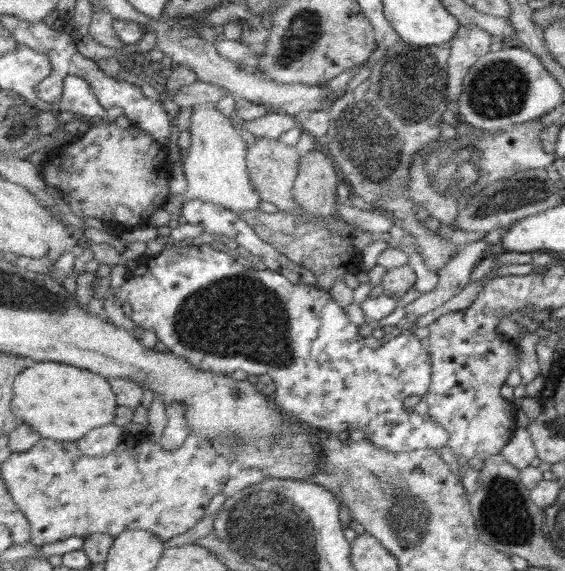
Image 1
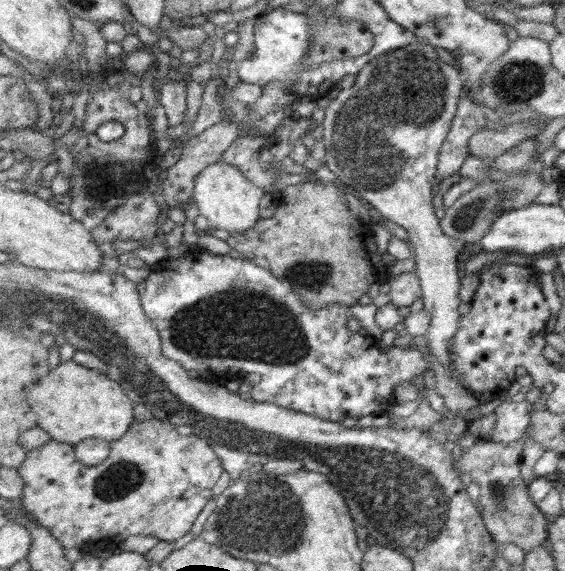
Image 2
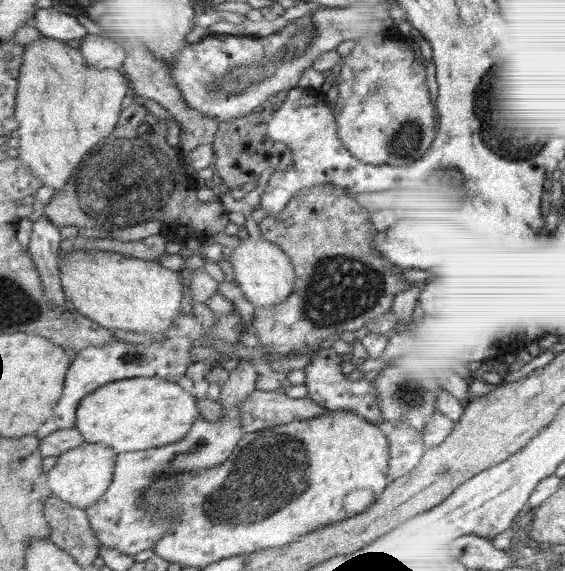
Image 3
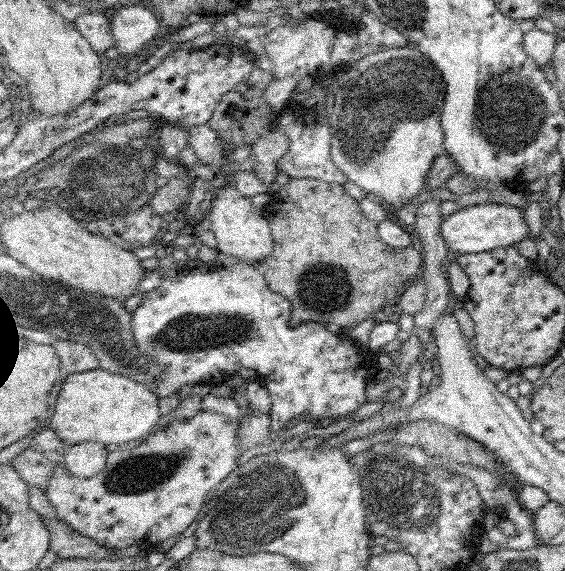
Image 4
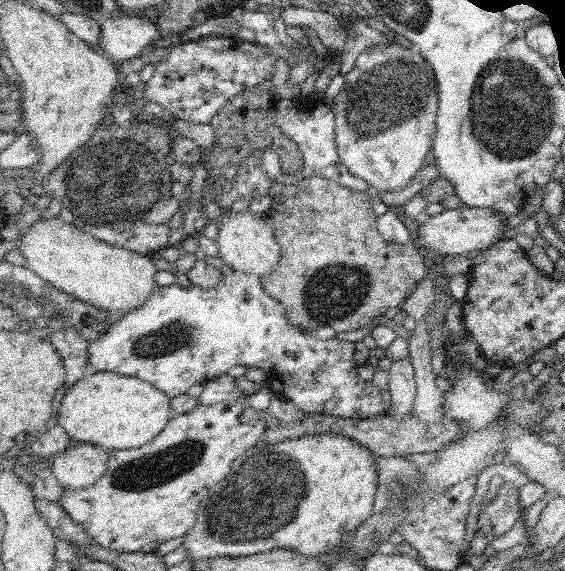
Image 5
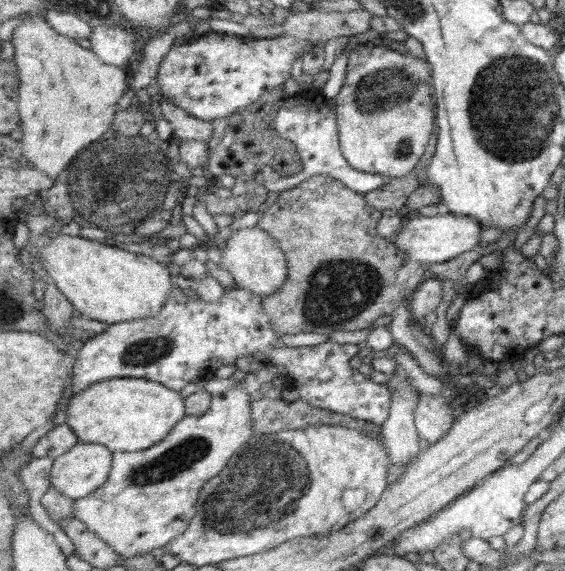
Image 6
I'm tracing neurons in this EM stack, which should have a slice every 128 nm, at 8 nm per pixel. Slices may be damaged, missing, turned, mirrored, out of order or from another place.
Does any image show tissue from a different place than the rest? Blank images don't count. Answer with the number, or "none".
none

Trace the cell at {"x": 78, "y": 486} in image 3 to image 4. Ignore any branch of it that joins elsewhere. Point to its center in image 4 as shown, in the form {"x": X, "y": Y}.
{"x": 88, "y": 459}

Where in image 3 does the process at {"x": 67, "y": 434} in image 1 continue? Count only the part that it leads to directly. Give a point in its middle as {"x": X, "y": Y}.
{"x": 131, "y": 415}

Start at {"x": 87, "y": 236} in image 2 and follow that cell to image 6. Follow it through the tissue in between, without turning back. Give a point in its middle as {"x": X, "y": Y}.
{"x": 108, "y": 284}

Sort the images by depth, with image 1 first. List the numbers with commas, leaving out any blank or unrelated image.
1, 2, 4, 5, 6, 3

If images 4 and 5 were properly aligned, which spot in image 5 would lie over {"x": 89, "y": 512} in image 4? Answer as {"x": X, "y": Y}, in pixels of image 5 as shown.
{"x": 89, "y": 512}

